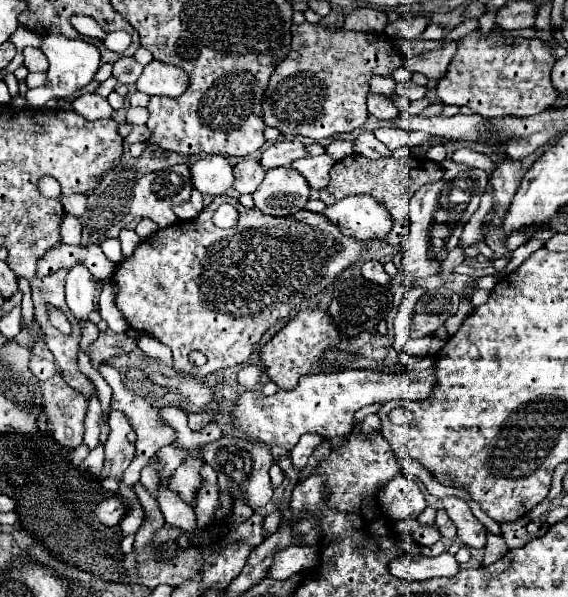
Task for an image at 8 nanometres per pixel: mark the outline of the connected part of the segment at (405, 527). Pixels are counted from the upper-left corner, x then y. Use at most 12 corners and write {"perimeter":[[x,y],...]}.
{"perimeter":[[417,520],[397,522],[405,534],[417,530],[417,542],[431,546],[441,540],[439,528]]}

